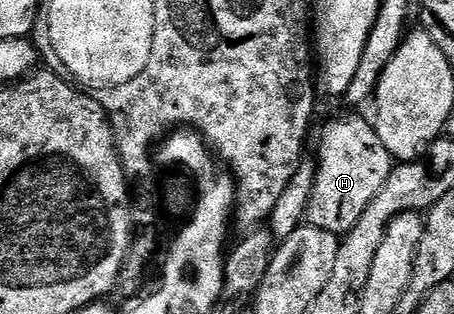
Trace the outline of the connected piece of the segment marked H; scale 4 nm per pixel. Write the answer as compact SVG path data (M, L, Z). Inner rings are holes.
M338 117L322 129L322 142L318 145L318 174L312 199L308 199L306 221L328 231L345 235L356 227L368 203L376 199L380 187L394 169L395 162L380 143L380 135L373 124L362 117Z

